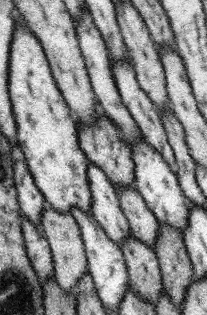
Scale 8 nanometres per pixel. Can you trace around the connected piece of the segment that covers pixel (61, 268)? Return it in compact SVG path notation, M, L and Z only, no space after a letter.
M48 203L43 205L40 227L48 240L58 285L69 294L87 270L87 255L79 225L70 212L57 212Z

